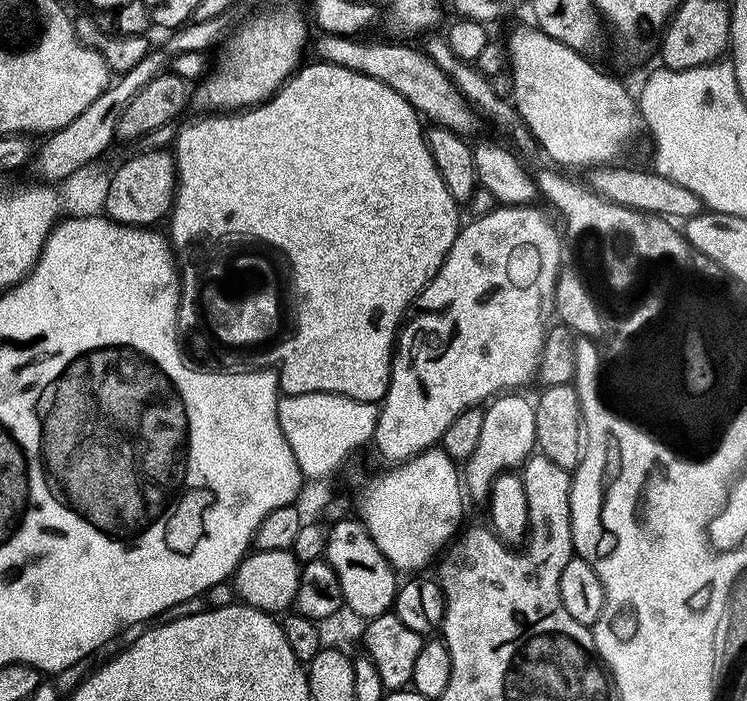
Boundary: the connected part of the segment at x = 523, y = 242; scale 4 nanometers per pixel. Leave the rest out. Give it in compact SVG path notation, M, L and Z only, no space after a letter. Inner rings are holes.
M497 206L485 216L477 216L470 219L460 229L460 233L454 238L454 246L446 254L438 274L425 286L420 295L414 301L414 311L407 317L406 323L398 333L398 339L394 345L392 358L392 377L388 383L388 392L382 401L380 417L376 427L374 445L376 452L385 460L385 465L395 466L412 460L419 452L425 452L427 448L435 448L441 443L454 418L462 414L468 408L475 408L491 401L493 398L507 393L509 390L520 390L523 384L535 381L538 376L540 358L544 355L544 342L546 339L546 323L544 324L544 299L546 301L553 295L556 280L562 271L560 264L560 236L556 233L554 225L548 221L544 212L539 212L536 206Z

